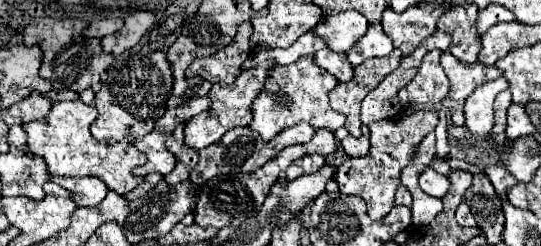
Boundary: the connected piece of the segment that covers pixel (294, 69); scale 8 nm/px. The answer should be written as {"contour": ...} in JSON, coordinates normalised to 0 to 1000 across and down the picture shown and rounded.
{"contour":[[[558,232],[551,256],[525,264],[525,272],[506,272],[499,280],[499,305],[488,329],[488,362],[466,419],[466,500],[462,524],[477,533],[484,565],[503,565],[510,557],[521,524],[540,516],[543,500],[566,492],[580,524],[606,524],[621,533],[625,516],[636,516],[640,476],[610,435],[606,378],[625,346],[625,329],[606,297],[595,289],[580,256],[580,232]]]}

